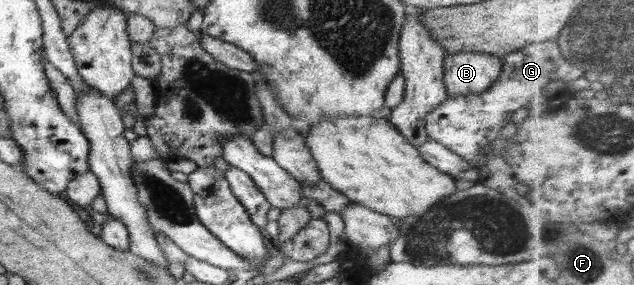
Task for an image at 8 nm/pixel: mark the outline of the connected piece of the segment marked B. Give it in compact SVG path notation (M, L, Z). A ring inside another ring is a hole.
M471 51L447 54L443 76L448 96L486 91L498 79L502 65L501 56Z

